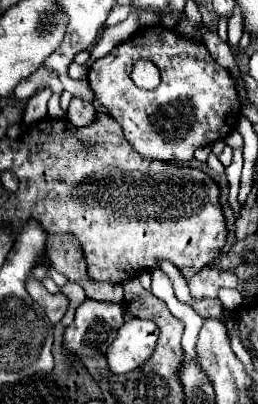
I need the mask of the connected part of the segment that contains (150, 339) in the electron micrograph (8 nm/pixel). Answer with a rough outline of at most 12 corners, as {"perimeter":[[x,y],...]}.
{"perimeter":[[151,320],[123,322],[107,348],[113,374],[149,360],[159,328]]}

